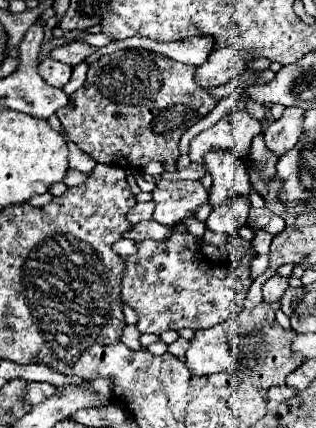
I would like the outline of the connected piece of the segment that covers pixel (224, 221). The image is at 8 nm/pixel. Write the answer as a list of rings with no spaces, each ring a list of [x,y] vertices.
[[[231,198],[231,202],[223,202],[223,206],[217,206],[213,210],[205,224],[213,232],[233,234],[247,222],[249,208],[251,208],[249,198]]]

